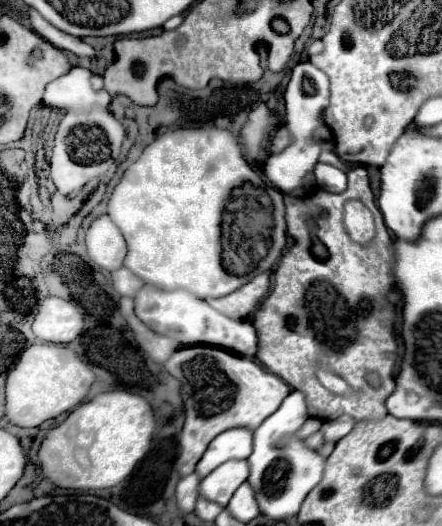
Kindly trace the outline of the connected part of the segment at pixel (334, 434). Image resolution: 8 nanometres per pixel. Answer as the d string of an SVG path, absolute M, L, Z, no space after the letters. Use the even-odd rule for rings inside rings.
M339 416L339 418L331 420L331 422L323 422L323 426L321 426L321 434L325 436L327 442L337 442L337 440L341 440L341 438L347 434L347 432L341 432L341 428L347 430L347 428L345 428L347 424L351 424L351 428L353 428L355 420L353 420L351 416Z

